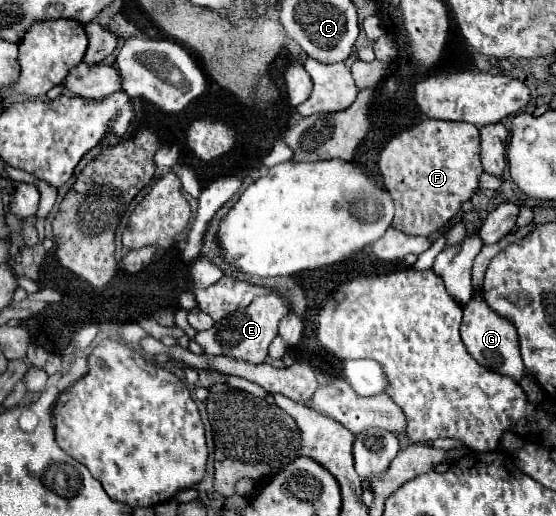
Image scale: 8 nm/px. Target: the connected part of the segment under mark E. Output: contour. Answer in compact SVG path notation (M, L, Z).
M268 294L268 296L258 296L254 302L246 308L240 308L220 322L216 322L210 330L198 332L196 342L202 346L206 356L228 356L234 360L244 360L250 364L264 364L268 358L268 346L278 334L278 322L282 316L290 312L288 300L278 296L278 294Z

